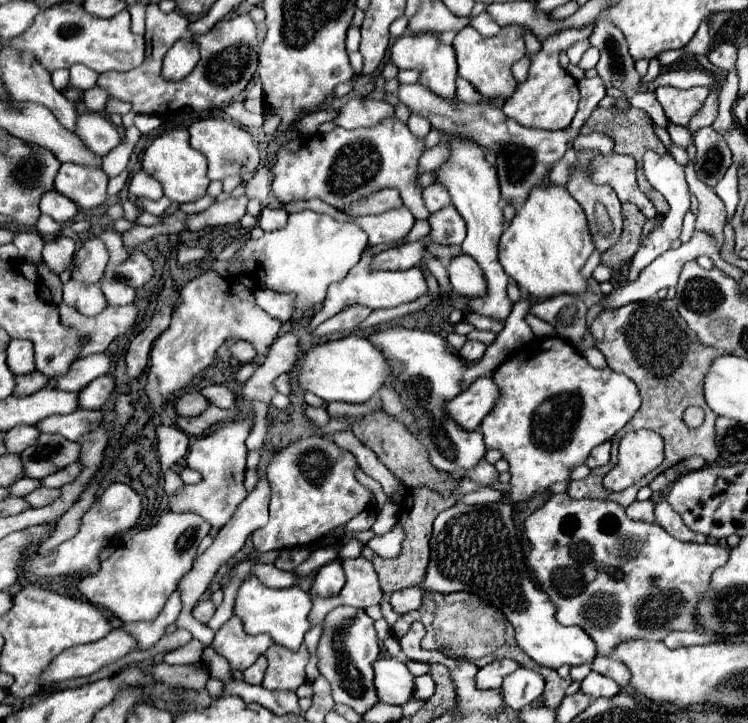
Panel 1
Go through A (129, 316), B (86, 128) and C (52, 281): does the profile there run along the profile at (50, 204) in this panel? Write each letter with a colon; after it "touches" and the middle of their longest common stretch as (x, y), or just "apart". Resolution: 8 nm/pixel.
A: apart
B: apart
C: apart

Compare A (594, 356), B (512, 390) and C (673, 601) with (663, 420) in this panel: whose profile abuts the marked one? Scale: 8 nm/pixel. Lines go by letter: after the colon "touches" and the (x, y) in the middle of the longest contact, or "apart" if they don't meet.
A: touches (603, 355)
B: touches (638, 392)
C: touches (597, 499)

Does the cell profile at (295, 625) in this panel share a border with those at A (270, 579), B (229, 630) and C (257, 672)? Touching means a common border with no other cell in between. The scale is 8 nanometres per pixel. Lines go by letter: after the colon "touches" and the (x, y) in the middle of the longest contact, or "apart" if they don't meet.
A: touches (271, 587)
B: touches (251, 632)
C: apart

